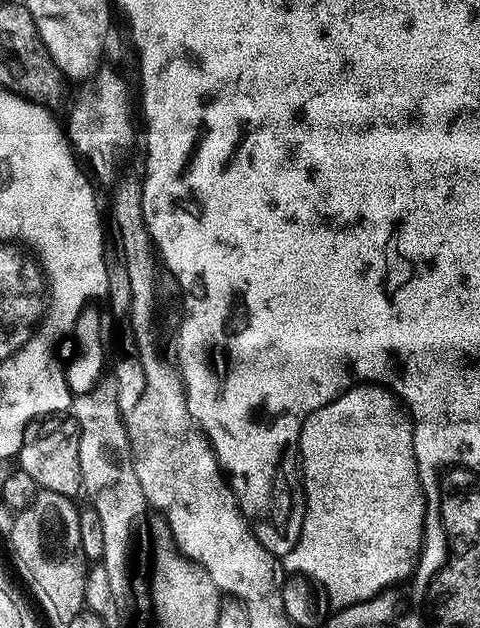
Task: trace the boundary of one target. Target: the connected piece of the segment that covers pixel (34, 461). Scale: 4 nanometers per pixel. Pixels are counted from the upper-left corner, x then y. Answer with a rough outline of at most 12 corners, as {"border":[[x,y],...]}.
{"border":[[77,421],[31,422],[19,469],[41,490],[83,490]]}

